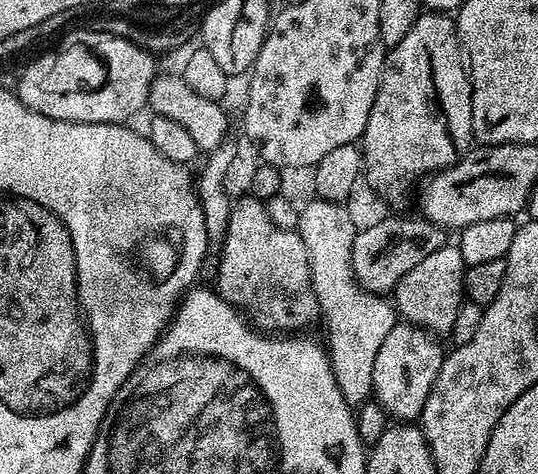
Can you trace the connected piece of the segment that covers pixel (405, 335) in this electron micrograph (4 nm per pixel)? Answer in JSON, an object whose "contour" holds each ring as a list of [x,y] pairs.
{"contour":[[[396,323],[393,331],[385,335],[377,351],[377,359],[373,362],[371,392],[388,418],[399,423],[411,423],[422,418],[429,391],[433,391],[433,383],[441,371],[445,356],[445,349],[435,341],[438,340],[427,330],[406,323]]]}

